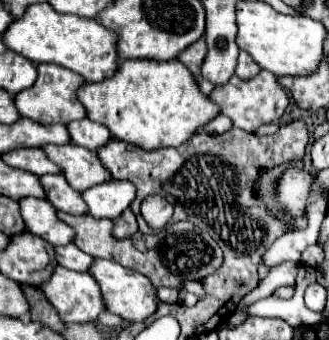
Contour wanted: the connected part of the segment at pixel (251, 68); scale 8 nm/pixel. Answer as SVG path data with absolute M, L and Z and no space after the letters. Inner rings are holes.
M241 51L241 53L239 53L239 59L237 59L237 69L235 69L235 73L237 73L241 79L251 79L251 77L255 77L259 71L261 71L261 67L251 59L251 55L247 55L245 51Z

